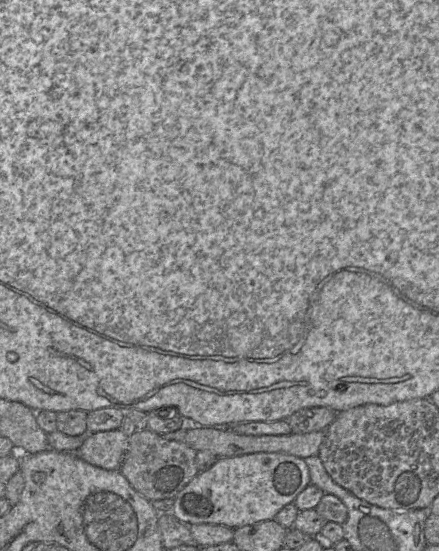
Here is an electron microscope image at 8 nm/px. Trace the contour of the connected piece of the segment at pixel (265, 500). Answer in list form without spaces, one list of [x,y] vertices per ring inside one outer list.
[[[278,452],[220,457],[175,496],[170,513],[185,524],[215,524],[236,529],[274,519],[309,484],[309,468],[300,457]]]

